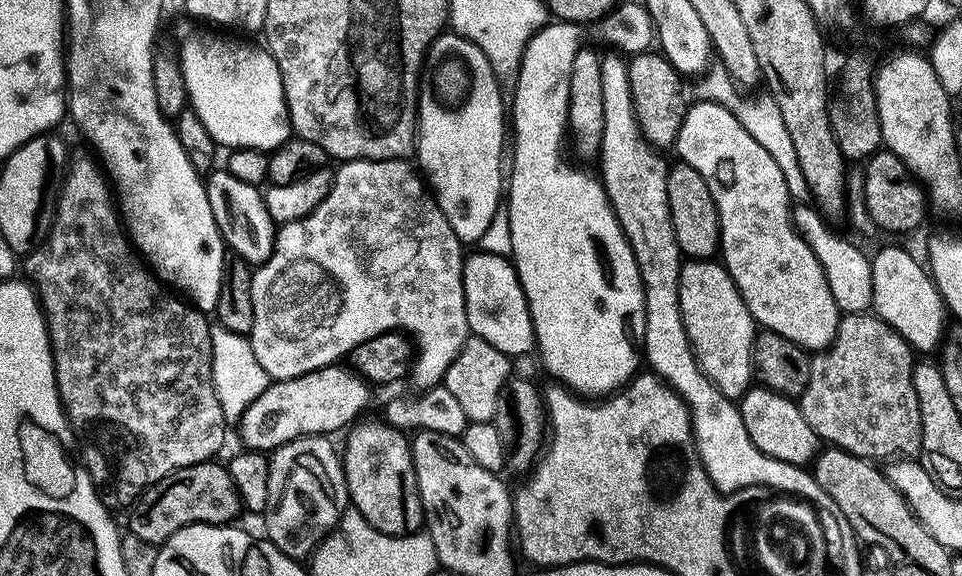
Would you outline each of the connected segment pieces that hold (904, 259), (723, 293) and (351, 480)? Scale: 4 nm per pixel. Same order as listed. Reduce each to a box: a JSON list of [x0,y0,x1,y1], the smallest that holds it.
[[871,248,946,353],[680,260,758,400],[342,422,426,536]]

